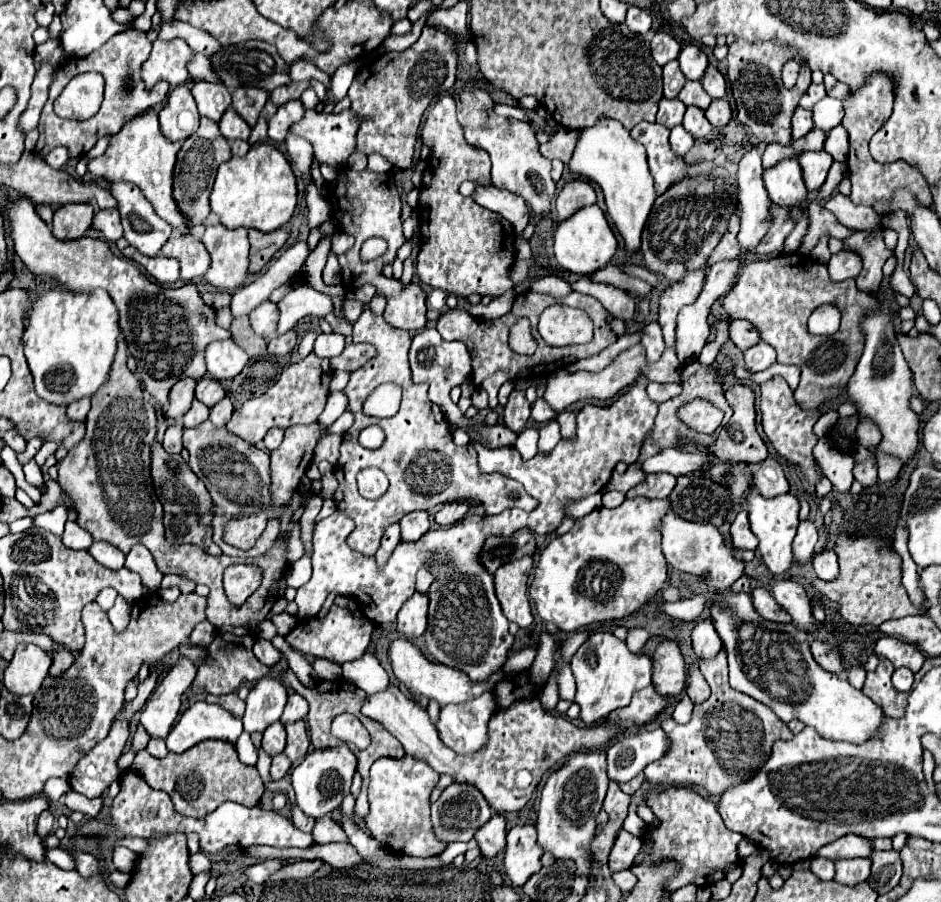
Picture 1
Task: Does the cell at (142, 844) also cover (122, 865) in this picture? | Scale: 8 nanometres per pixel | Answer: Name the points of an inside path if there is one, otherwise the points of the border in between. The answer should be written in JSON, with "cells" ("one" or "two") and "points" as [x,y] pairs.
{"cells":"two","points":[[115,844],[117,844],[118,846],[125,846],[125,848],[129,848],[129,850],[132,850],[133,852],[136,852],[139,855]]}

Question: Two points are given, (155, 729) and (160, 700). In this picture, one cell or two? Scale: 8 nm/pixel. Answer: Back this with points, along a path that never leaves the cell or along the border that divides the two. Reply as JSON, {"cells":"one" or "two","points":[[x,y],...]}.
{"cells":"one","points":[[164,714]]}

